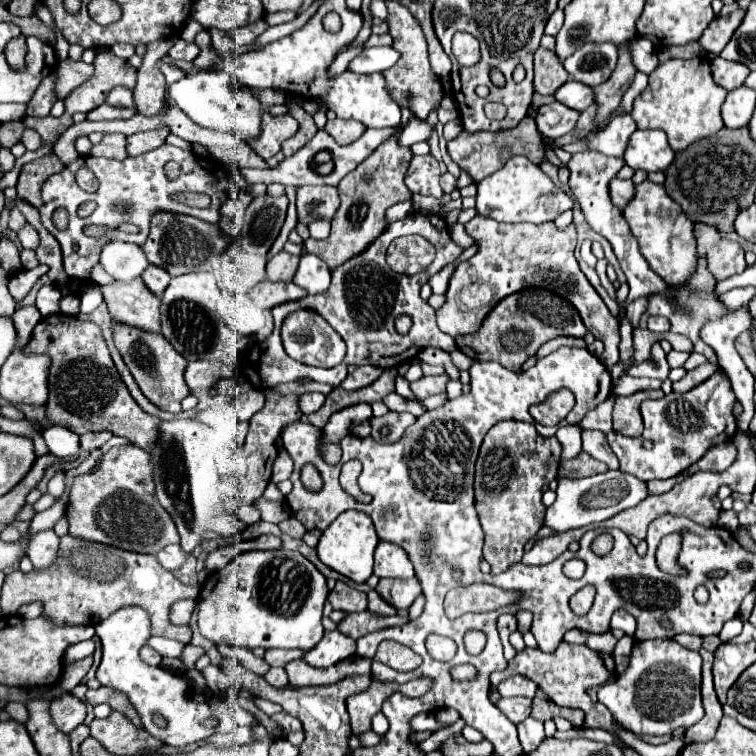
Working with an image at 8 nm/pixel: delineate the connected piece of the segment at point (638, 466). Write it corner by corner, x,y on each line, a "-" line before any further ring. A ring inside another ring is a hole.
714,374
712,378
708,378
686,394
672,392
660,400
644,400
640,406
644,418
642,436
628,438
610,430
606,438
620,460
622,472
628,472
644,482
656,478
672,478
696,460
700,460
714,444
732,440
732,436
736,434
736,418
732,414
734,402
736,396
730,388
728,378
722,374
-
678,448
682,448
682,454
676,454

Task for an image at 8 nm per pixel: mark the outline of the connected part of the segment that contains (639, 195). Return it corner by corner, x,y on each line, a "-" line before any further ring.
650,180
636,186
634,200
624,208
624,218
630,226
630,232
640,244
640,252
644,254
648,266
670,286
684,286
692,272
696,270
698,262
698,250
696,250
696,236
694,236
694,222
684,216
684,212
674,212
676,216
672,220
662,218
660,210
662,206
678,206
674,200
666,194
664,186
654,184

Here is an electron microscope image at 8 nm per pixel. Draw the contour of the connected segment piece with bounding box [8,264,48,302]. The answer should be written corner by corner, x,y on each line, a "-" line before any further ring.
40,264
40,266
34,268
34,270
18,270
18,272
14,272
14,274
10,276
10,284
8,284
10,294
14,296
14,300
20,302
20,300
30,292
30,288
34,286
34,282
36,282
42,274
46,274
46,272
48,272
48,266
44,266
44,264

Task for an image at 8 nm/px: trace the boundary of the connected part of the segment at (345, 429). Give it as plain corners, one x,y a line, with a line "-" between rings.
354,404
354,406
342,408
340,412
330,416
328,424
324,426
324,436
322,436
322,444
326,444
326,446
322,446
326,462
340,462
342,452
340,452
338,440
352,432
354,422
360,424
366,418
372,418
370,404

